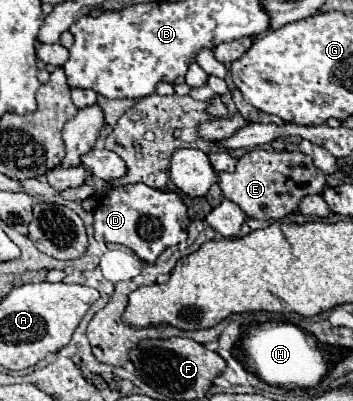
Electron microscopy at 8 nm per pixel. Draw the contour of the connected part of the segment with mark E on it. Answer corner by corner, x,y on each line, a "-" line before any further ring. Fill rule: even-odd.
253,148
237,160
235,172
219,172
219,186
223,196
235,202
249,218
257,220
281,220
289,212
297,210
297,204
307,194
321,194
325,188
325,176
313,164
313,158
303,152
277,152

